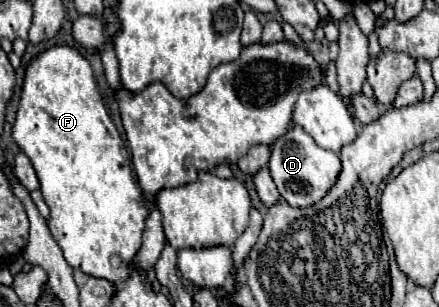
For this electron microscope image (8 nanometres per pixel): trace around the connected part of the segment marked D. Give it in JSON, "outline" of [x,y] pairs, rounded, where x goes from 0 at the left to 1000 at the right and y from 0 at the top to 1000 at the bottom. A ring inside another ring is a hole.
{"outline":[[[661,410],[647,443],[638,443],[624,469],[615,469],[615,489],[620,489],[620,508],[615,508],[610,547],[620,560],[620,586],[629,586],[624,599],[638,638],[661,671],[697,678],[724,658],[743,632],[743,619],[761,606],[779,547],[765,495],[720,476],[720,463],[679,410]]]}

